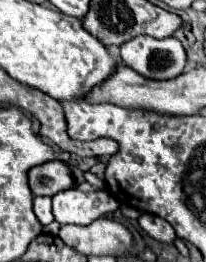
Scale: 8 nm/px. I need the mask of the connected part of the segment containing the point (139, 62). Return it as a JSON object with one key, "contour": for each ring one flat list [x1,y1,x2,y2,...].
{"contour":[[135,36,133,40,129,40,121,46,121,62,145,78,169,80,169,78,179,76,185,70,185,50,183,50,181,42,173,36,163,38,163,40,157,40,151,36]]}

